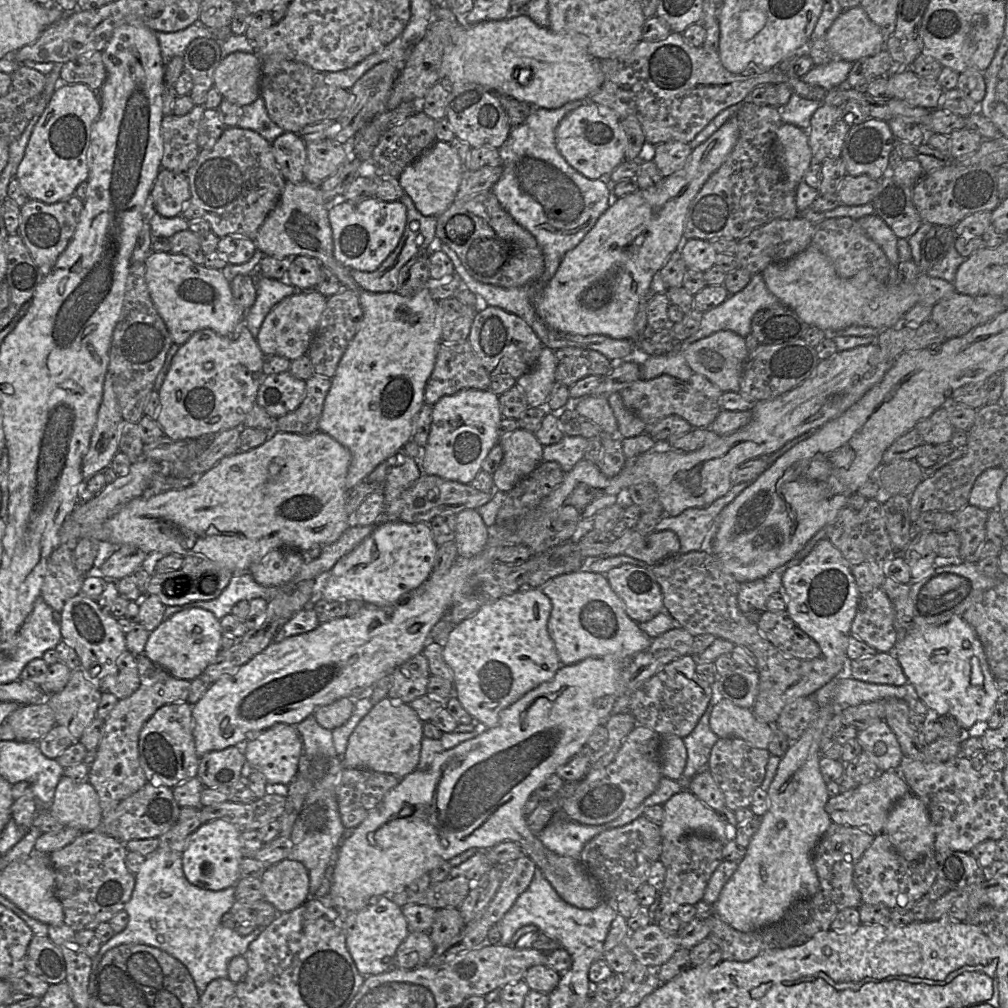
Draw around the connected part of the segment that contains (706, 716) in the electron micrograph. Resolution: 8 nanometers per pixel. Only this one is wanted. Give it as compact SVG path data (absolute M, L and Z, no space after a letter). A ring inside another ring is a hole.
M717 680L712 688L712 698L709 705L698 721L693 731L682 738L687 750L686 765L682 775L682 781L687 781L696 776L701 770L705 770L710 758L710 752L719 737L711 730L710 716L717 703L725 699L719 690Z

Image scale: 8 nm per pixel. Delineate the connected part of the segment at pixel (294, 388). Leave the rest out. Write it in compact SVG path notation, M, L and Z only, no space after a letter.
M289 371L264 377L257 394L257 404L273 418L296 410L306 395L306 381Z

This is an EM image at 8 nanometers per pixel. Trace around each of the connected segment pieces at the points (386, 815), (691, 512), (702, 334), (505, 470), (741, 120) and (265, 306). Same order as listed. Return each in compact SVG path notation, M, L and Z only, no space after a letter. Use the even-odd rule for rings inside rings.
M591 657L572 665L561 665L552 680L540 684L519 698L515 703L502 710L500 713L499 722L494 728L487 729L479 736L464 741L452 749L437 754L431 763L431 766L427 770L416 769L402 778L399 784L387 792L383 800L376 806L376 808L369 812L366 819L359 826L353 829L350 836L342 841L340 847L338 848L337 861L334 868L330 891L328 893L333 907L338 908L339 913L341 913L342 916L344 916L345 913L359 911L380 896L386 895L387 893L398 892L407 888L408 885L415 879L425 873L429 873L443 862L449 861L470 848L488 850L501 842L511 841L522 847L525 855L529 856L534 861L536 866L543 872L545 878L550 882L564 901L580 909L596 908L605 900L597 882L588 873L579 859L569 856L560 856L550 851L543 845L538 837L538 833L534 833L529 829L525 821L525 817L527 816L523 813L523 807L530 794L534 793L536 788L544 780L555 774L558 767L567 763L571 757L573 757L584 745L586 745L594 729L598 725L605 725L606 721L611 716L611 710L614 703L622 695L622 672L626 668L628 659L630 658Z
M753 481L734 484L722 497L710 505L684 510L678 516L663 516L654 532L673 531L680 541L680 553L710 550L716 532L717 517Z
M762 274L752 275L744 289L736 294L730 294L723 303L704 312L698 331L679 345L688 346L720 330L730 330L745 338L752 333L754 315L759 310L780 303L767 288Z
M521 428L503 435L499 444L503 450L503 458L492 474L494 488L508 492L543 461L544 446L534 433Z
M745 101L735 114L735 117L739 127L738 140L722 166L708 179L692 201L685 220L685 240L740 240L749 236L756 228L775 219L789 220L799 216L796 207L798 184L794 184L787 179L777 157L776 133L783 124L781 108Z
M259 264L250 276L256 278L257 297L253 306L246 311L245 324L254 338L271 309L284 298L300 292L287 280L275 280L261 276Z

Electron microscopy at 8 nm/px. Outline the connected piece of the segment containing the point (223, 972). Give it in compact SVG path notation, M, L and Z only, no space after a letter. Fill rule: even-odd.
M156 849L146 856L146 860L135 875L136 882L130 900L124 910L129 915L125 929L116 933L109 941L103 943L98 953L105 954L108 950L121 944L139 943L157 947L182 962L190 972L200 996L208 984L218 978L228 977L228 964L235 956L246 954L249 945L255 941L267 926L259 926L247 936L241 936L236 929L222 925L223 915L230 912L235 898L235 886L220 891L203 889L191 884L183 872L182 853Z

